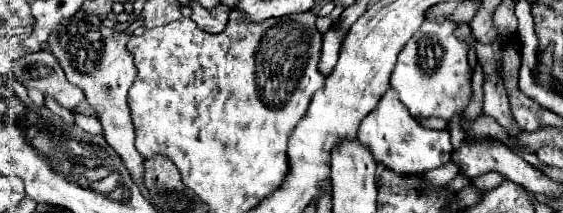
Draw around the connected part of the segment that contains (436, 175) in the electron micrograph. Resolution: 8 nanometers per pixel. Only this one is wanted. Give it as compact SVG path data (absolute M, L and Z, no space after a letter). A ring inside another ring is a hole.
M447 162L443 168L425 172L425 180L429 180L431 184L437 184L437 186L439 186L439 184L447 184L447 182L451 182L457 174L459 174L459 166L453 164L453 162Z

